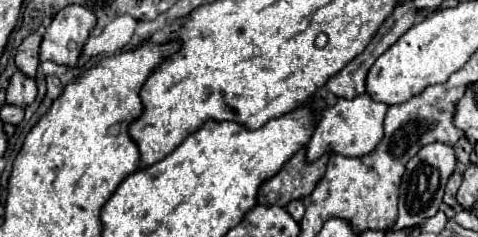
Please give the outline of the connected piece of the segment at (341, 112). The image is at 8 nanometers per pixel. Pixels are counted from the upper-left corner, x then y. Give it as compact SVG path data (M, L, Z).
M366 93L358 95L356 99L350 99L350 101L338 99L332 107L328 107L320 113L320 119L314 127L314 133L312 133L308 149L306 149L306 161L312 163L330 151L344 155L344 157L368 155L380 143L380 137L384 135L382 121L384 121L386 111L388 111L388 105L372 101Z

